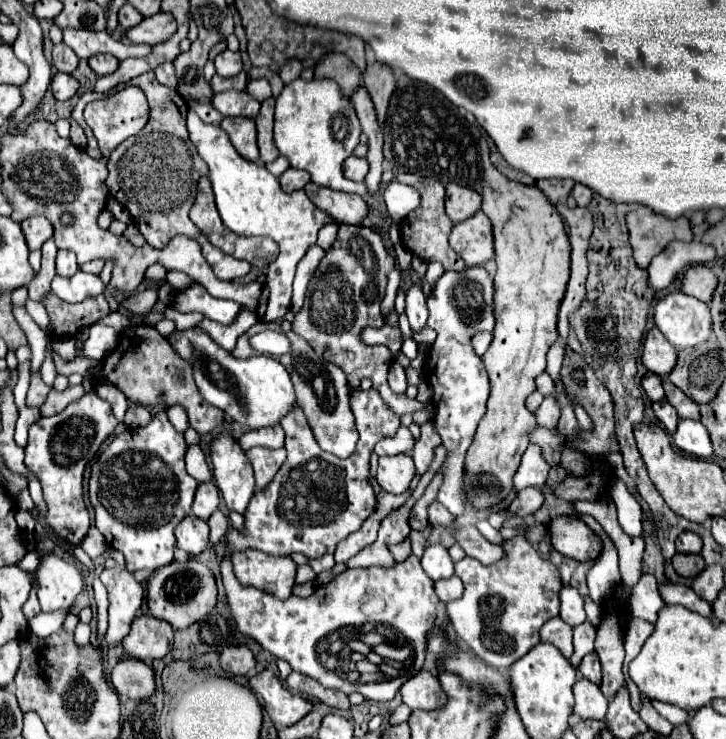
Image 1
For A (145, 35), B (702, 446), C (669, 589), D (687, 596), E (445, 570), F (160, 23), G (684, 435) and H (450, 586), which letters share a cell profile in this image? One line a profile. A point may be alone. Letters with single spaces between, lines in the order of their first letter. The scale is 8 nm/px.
A F
B G
C D
E
H

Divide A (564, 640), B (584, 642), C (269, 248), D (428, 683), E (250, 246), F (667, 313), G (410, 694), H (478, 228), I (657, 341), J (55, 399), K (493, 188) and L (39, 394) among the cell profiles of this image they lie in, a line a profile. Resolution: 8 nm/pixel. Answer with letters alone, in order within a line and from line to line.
A
B
C E
D G
F
H
I
J
K
L

